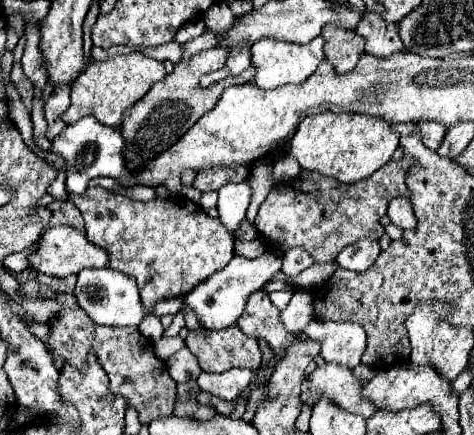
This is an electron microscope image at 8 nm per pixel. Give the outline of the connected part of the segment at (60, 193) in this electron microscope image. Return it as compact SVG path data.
M52 164L54 166L54 170L58 172L58 176L56 176L56 180L48 186L48 194L54 198L54 200L68 200L68 192L66 192L66 188L64 188L64 182L66 182L66 174L64 174L64 168L62 166L58 166L58 164Z

